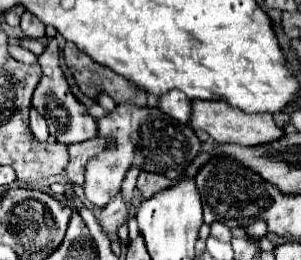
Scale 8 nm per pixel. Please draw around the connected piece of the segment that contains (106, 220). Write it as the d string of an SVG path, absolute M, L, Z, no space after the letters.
M117 194L117 198L113 198L113 202L109 202L109 204L101 210L101 214L99 214L99 218L97 218L97 220L99 220L99 226L101 226L101 230L103 230L103 234L113 236L113 234L117 232L117 228L127 222L129 214L135 214L135 210L137 210L137 204L127 206L127 204L123 202L121 194Z

